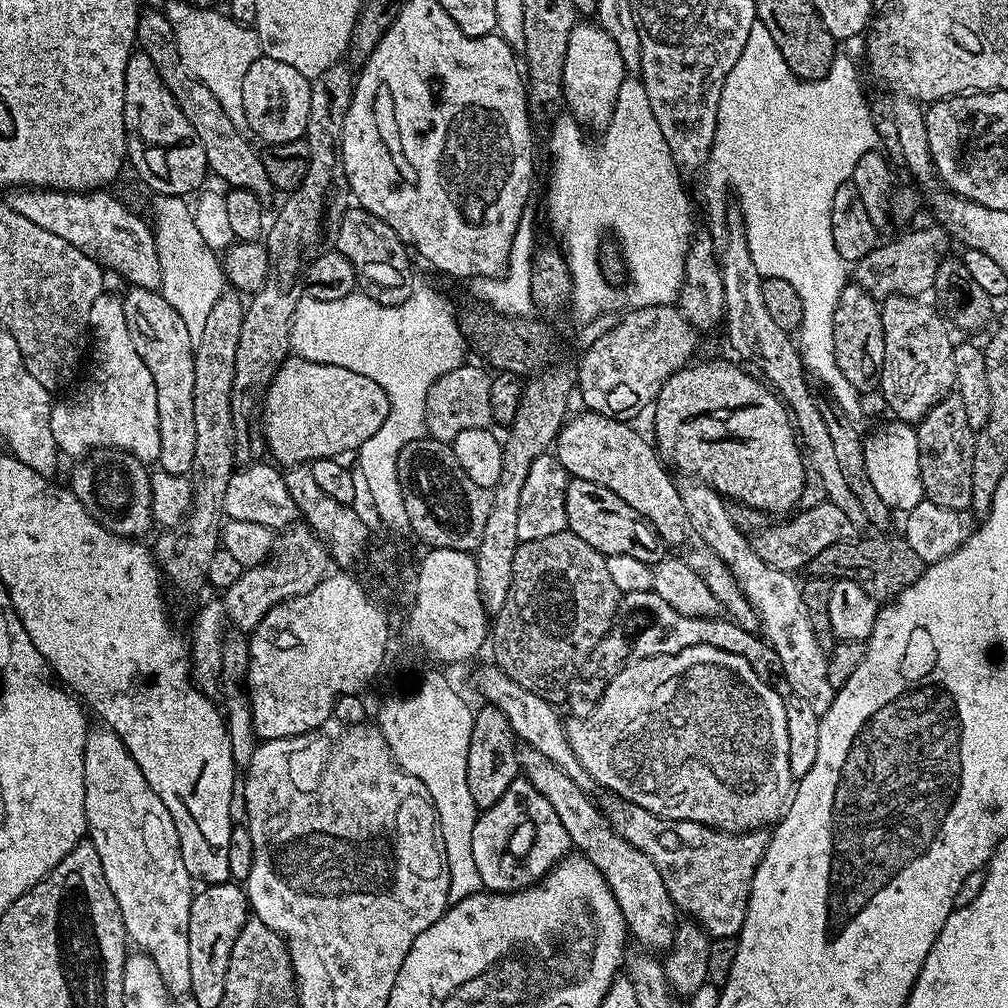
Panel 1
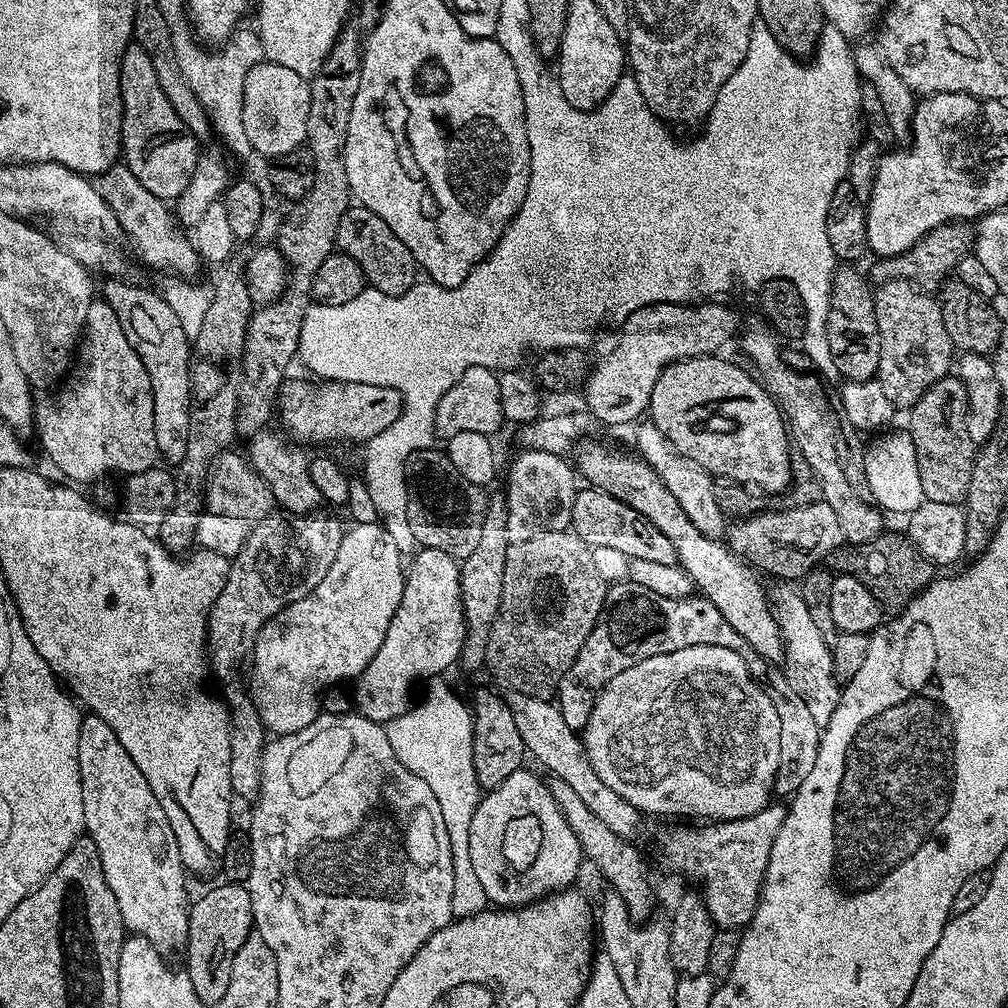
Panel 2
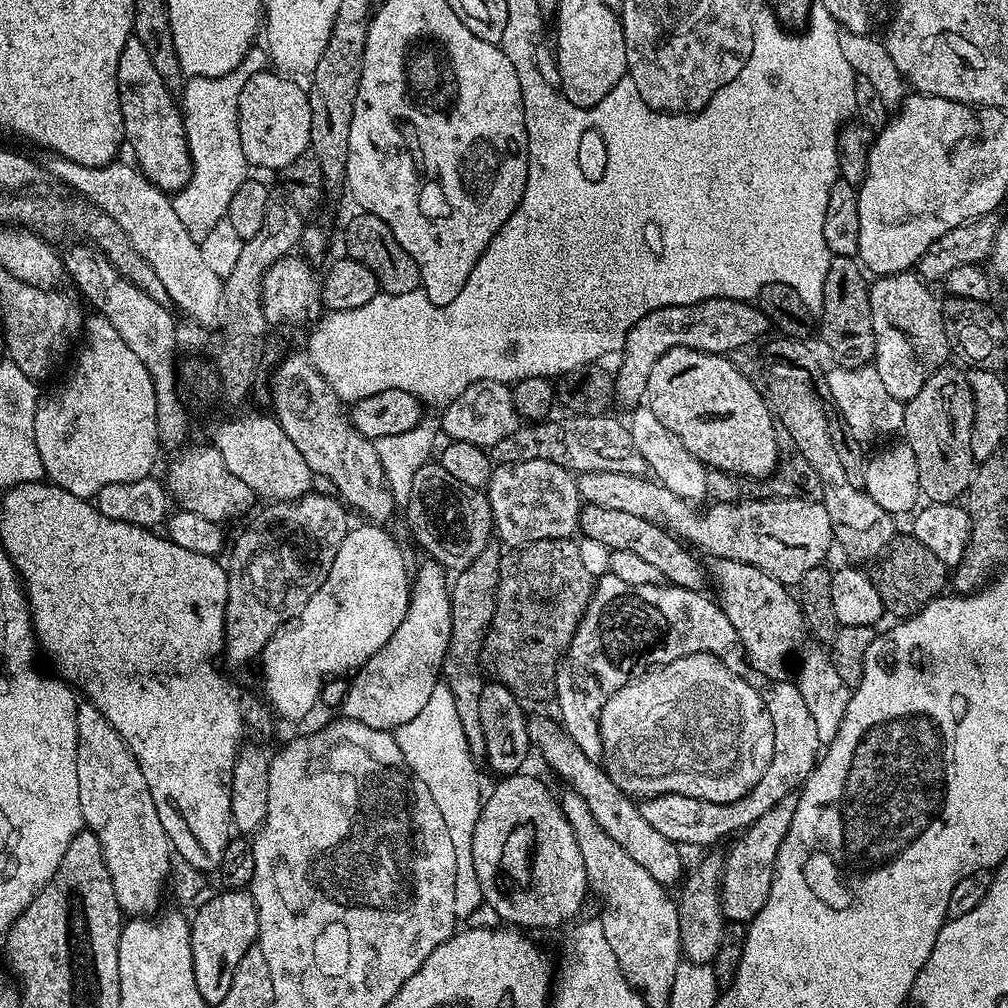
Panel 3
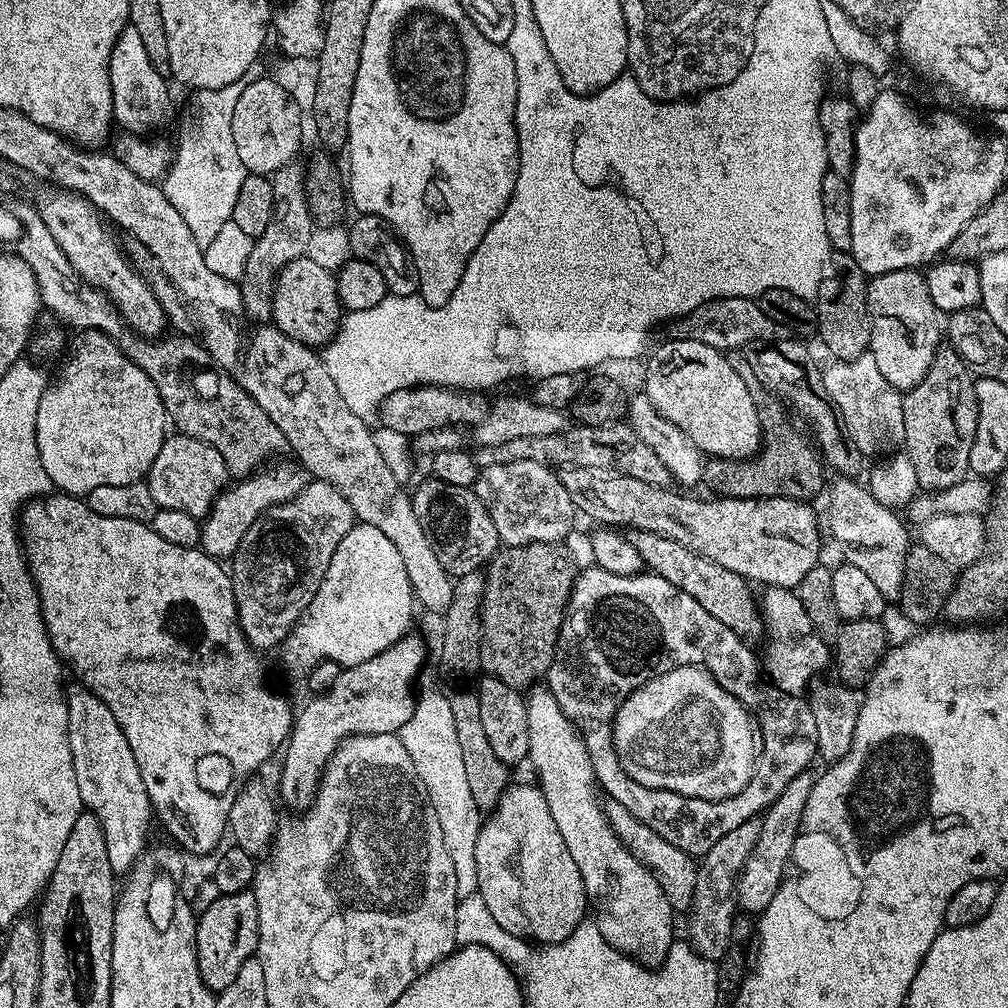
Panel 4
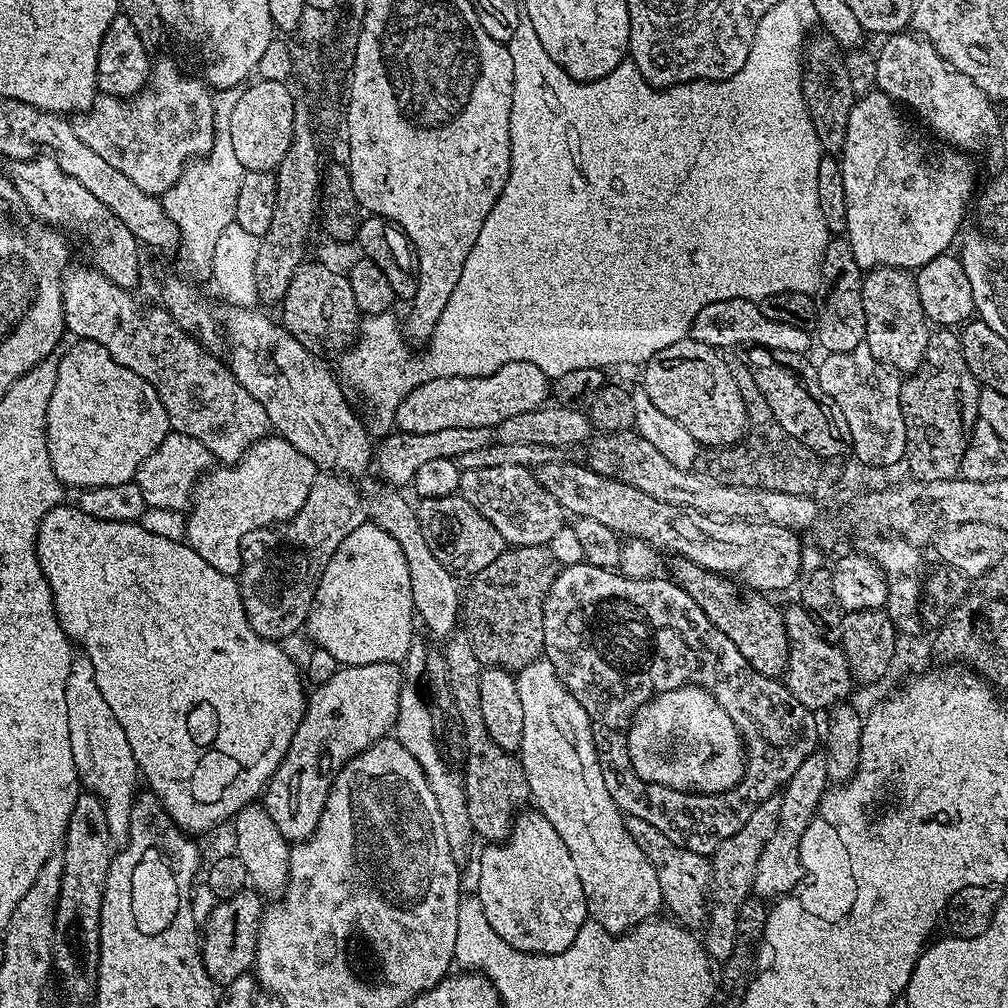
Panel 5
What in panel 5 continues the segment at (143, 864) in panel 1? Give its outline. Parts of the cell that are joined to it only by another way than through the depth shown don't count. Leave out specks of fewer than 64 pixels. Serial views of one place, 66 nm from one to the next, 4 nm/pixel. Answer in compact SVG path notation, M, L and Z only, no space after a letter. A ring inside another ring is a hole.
M83 654L73 655L70 674L66 674L66 722L70 722L70 754L74 754L76 776L102 802L113 841L123 842L128 839L130 810L138 795L134 750L130 750L126 730L122 730L118 718L114 718L114 710L110 710L106 698L102 698L102 690L98 690L94 665Z

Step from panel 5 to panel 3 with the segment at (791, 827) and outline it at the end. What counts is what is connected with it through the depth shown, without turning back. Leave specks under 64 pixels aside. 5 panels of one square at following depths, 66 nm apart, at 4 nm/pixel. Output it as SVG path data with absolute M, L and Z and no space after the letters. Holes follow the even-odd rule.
M793 794L782 798L782 802L776 803L770 810L766 810L766 814L762 814L762 818L758 818L758 822L754 822L748 827L743 835L737 839L741 840L729 852L726 852L724 871L720 874L720 905L724 911L725 921L747 925L756 917L758 910L762 910L762 906L766 906L766 898L770 898L770 890L776 873L778 850L790 830L790 822L794 822L794 810L798 810L798 795Z

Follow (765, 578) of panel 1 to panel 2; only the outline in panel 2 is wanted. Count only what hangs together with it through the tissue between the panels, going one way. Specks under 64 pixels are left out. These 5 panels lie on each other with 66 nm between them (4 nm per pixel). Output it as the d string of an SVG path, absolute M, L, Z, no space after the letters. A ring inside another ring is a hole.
M644 423L639 425L641 428L636 432L637 449L635 448L635 451L656 471L658 478L662 478L666 490L670 490L670 494L674 494L674 498L678 498L678 506L682 506L686 518L690 518L690 522L694 522L694 526L698 526L702 535L713 538L723 537L726 532L726 523L724 524L726 512L725 509L718 506L714 478L701 464L683 456L669 442L666 434L662 434L662 430L658 430L656 424ZM776 582L770 588L770 599L774 605L776 619L780 626L780 637L784 643L784 659L782 671L785 681L798 698L810 709L814 722L818 722L823 729L830 722L830 716L834 710L838 710L841 681L834 674L834 662L832 661L832 646L822 638L818 631L818 625L813 623L813 618L803 601L801 589L792 582Z

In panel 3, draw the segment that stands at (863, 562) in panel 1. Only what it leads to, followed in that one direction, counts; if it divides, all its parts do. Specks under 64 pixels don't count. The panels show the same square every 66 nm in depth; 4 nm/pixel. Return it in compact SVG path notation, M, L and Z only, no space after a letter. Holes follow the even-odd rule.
M910 534L893 540L882 560L885 562L884 568L874 572L876 589L884 603L885 613L889 617L896 616L892 618L897 621L917 616L930 601L945 591L950 580L949 565L944 564L942 558L930 554L930 550L926 550L926 546L922 546L922 542L918 542Z

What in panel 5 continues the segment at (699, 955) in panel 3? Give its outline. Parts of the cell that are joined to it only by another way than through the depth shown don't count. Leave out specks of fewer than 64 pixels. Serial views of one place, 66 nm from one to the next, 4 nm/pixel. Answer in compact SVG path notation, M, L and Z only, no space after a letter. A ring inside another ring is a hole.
M779 795L766 798L766 802L762 802L752 810L750 818L746 818L745 824L742 825L742 830L730 834L730 838L726 838L726 842L717 846L716 851L710 857L712 867L710 907L706 927L702 932L704 933L702 943L713 961L728 960L734 950L738 910L742 906L742 902L749 899L759 859L762 858L762 852L770 834L774 834L774 830L778 826L780 799Z

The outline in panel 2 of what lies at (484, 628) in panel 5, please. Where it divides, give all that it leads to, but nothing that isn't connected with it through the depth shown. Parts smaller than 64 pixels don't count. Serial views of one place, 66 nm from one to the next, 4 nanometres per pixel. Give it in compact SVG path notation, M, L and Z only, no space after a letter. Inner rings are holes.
M571 530L540 534L517 544L509 543L506 574L502 578L502 606L498 618L494 618L484 659L487 671L492 671L493 678L505 684L505 689L527 696L547 697L548 691L551 688L553 691L561 678L568 675L574 658L578 658L578 650L582 650L590 630L594 630L600 613L604 611L604 600L610 587L598 574L591 554L588 544Z

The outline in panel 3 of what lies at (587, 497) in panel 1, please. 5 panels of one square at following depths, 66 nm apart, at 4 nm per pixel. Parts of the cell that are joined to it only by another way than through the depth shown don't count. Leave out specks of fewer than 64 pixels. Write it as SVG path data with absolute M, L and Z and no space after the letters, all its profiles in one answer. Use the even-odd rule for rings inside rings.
M584 504L580 510L578 528L584 538L602 542L603 546L613 552L629 551L638 554L643 561L650 562L657 568L669 585L689 588L692 592L701 591L705 587L706 568L703 563L696 561L697 553L685 547L671 532L665 532L646 518L638 518L638 514L626 514L626 510L606 510L606 506Z

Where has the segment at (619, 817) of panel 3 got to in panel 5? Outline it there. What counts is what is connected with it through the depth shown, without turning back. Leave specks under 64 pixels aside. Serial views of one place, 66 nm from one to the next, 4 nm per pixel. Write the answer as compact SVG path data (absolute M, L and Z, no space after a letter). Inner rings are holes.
M628 818L625 819L624 825L626 830L630 830L634 842L638 842L642 854L650 858L650 864L654 866L655 874L658 876L658 886L662 889L664 905L667 911L671 911L671 917L681 927L689 930L703 927L710 907L711 861L696 851L674 845L674 842L659 833L654 826L650 826L650 822Z

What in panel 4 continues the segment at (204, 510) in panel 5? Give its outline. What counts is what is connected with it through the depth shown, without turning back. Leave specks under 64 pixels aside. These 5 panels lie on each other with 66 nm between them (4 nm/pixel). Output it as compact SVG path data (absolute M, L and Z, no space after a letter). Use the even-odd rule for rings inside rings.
M295 463L270 464L251 476L233 483L217 496L211 511L201 525L201 549L219 560L228 560L235 555L246 530L267 511L292 500L306 485L304 470Z

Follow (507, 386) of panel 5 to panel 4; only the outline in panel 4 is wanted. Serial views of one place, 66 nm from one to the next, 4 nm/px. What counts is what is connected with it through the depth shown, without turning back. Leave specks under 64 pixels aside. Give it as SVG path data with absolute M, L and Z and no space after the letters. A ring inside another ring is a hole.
M421 386L418 388L403 388L402 390L394 390L394 394L390 394L384 399L383 404L378 409L379 419L384 419L384 424L389 428L389 433L397 436L407 436L415 438L424 432L432 432L436 428L450 428L453 426L469 426L475 425L487 409L483 396L476 390L457 390L454 388L433 388L431 386Z

